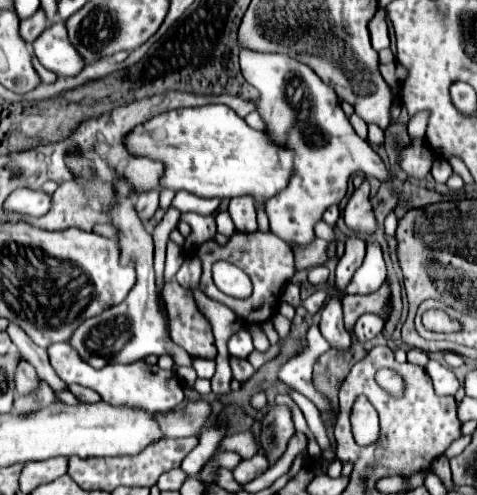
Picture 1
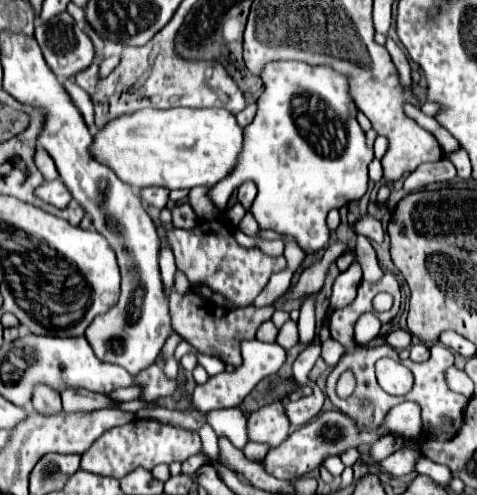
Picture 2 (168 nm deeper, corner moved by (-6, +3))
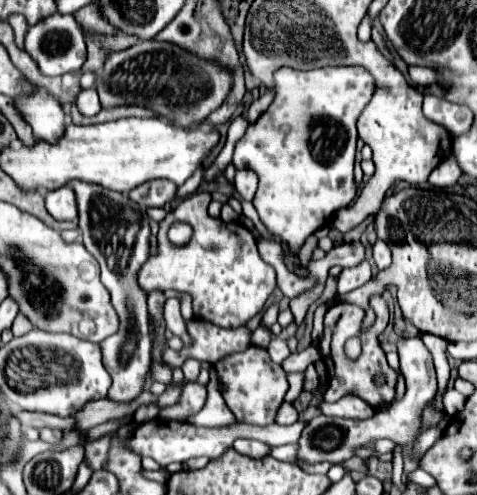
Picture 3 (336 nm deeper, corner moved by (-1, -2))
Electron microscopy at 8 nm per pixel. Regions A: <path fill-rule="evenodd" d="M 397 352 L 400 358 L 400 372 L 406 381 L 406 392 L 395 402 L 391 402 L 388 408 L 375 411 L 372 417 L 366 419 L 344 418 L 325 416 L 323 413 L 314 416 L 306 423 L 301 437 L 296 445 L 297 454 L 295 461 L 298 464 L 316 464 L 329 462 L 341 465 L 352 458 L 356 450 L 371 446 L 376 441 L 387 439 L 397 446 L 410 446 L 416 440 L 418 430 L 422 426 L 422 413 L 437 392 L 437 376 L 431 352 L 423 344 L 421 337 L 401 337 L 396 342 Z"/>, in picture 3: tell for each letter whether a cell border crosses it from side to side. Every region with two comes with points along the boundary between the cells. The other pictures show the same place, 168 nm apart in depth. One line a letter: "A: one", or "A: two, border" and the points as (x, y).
A: one

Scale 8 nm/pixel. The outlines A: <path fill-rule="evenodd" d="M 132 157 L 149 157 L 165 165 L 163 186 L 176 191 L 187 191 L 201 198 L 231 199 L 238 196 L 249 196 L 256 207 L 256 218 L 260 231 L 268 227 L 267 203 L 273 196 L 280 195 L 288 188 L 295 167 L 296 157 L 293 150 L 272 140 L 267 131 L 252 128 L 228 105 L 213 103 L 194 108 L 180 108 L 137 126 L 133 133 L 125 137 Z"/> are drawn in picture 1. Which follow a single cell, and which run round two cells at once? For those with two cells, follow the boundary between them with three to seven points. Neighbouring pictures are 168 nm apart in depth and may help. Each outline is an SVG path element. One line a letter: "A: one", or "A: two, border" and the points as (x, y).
A: one

